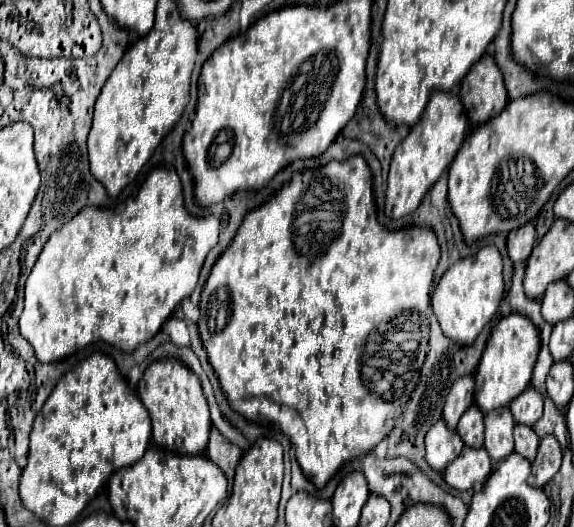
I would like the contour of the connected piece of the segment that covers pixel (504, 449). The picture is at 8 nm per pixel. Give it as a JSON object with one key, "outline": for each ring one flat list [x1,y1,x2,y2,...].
{"outline":[[499,407,485,413,485,449,493,461,513,453,513,415,509,407]]}

